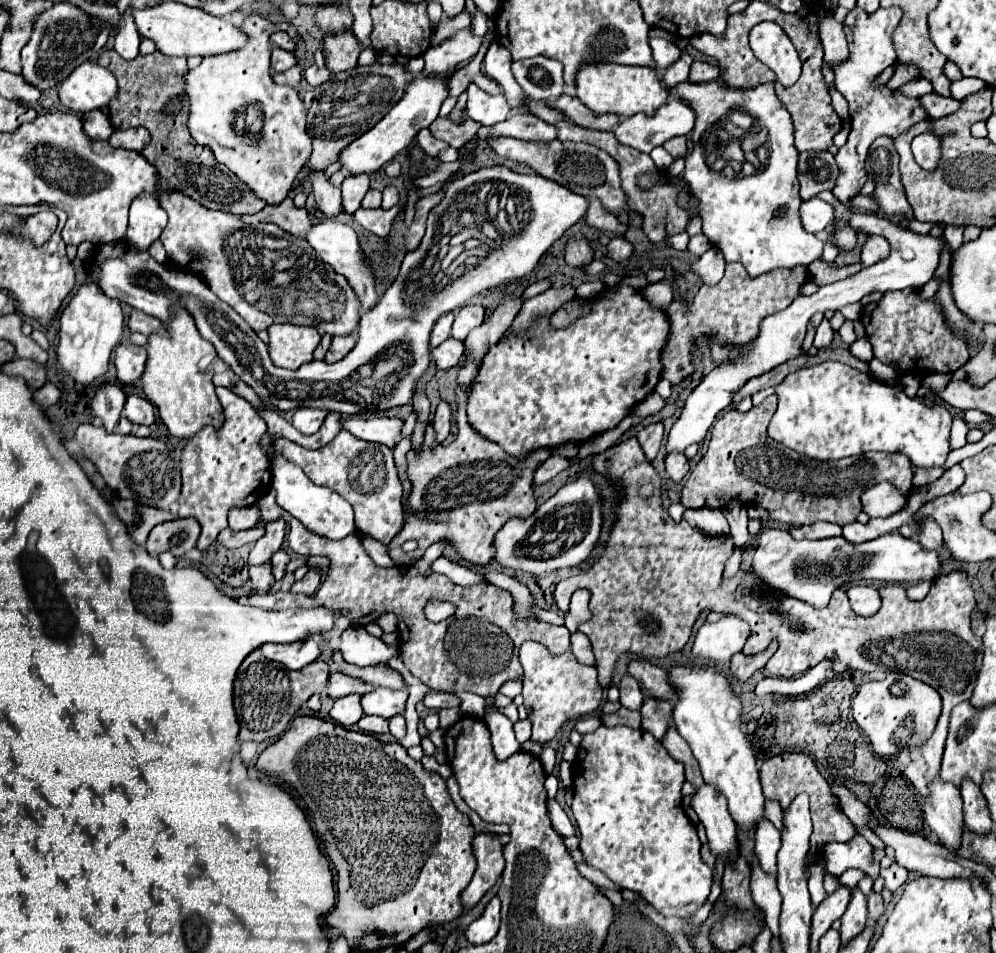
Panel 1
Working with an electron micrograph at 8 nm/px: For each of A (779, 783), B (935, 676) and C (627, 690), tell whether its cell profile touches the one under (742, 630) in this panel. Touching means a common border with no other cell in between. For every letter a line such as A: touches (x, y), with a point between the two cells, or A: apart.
A: apart
B: touches (744, 622)
C: apart

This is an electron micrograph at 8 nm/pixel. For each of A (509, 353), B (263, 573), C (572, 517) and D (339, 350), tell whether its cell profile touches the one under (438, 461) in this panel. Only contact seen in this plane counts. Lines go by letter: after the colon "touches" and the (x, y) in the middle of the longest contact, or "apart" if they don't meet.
A: touches (493, 440)
B: apart
C: touches (502, 525)
D: apart

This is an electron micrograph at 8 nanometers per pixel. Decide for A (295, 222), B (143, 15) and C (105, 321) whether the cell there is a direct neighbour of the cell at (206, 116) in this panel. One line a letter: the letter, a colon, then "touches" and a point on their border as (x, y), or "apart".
A: touches (278, 203)
B: touches (236, 49)
C: apart

